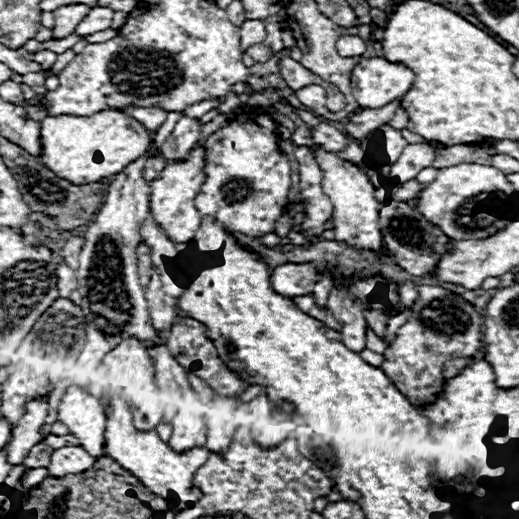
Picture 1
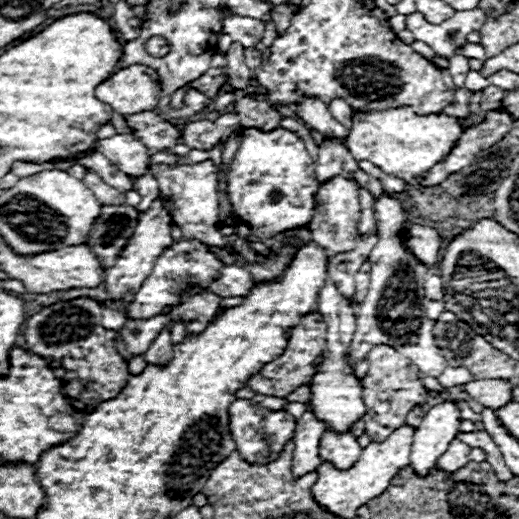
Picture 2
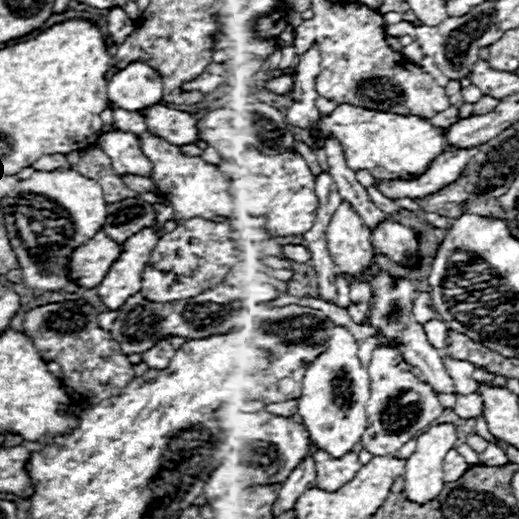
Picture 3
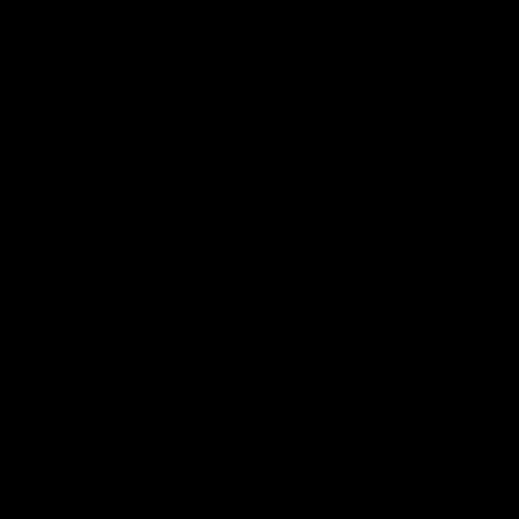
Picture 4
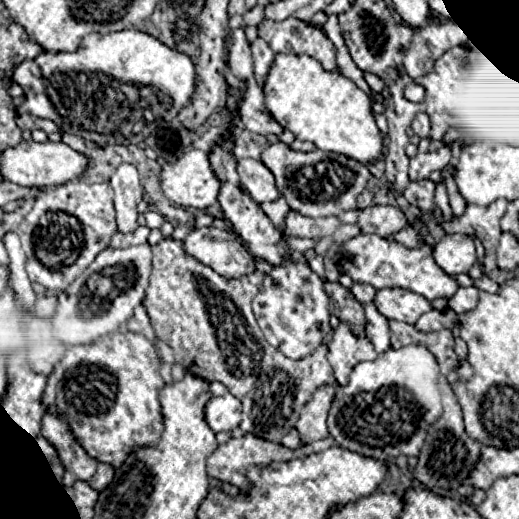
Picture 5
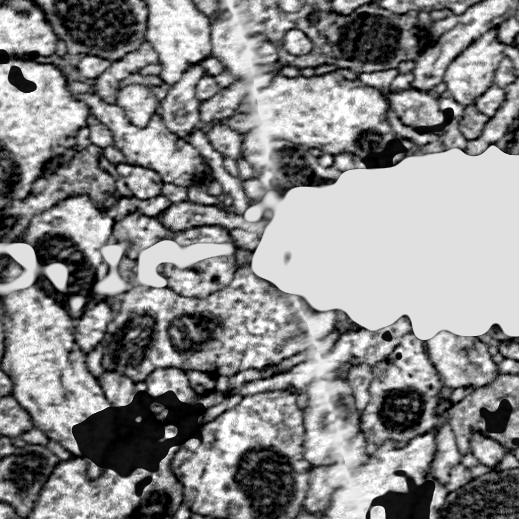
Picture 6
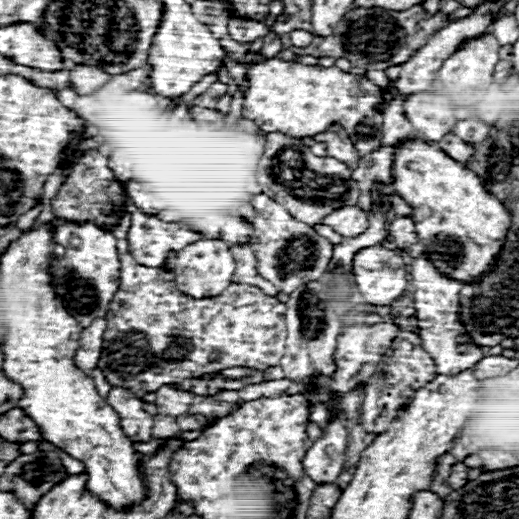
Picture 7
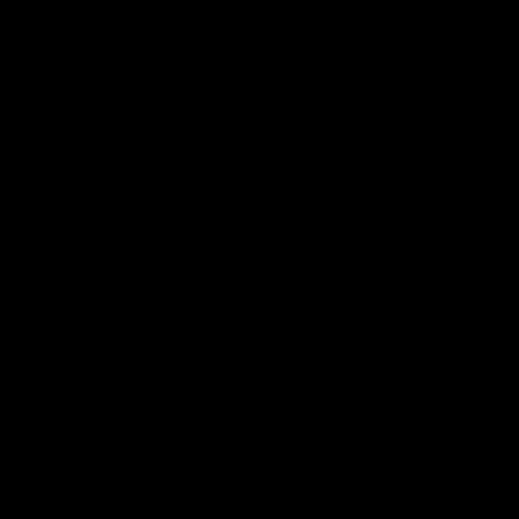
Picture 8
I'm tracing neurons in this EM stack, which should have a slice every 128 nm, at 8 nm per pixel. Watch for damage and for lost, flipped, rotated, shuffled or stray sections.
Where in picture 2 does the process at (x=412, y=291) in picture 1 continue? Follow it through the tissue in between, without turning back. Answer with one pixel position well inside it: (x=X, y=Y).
(x=112, y=320)

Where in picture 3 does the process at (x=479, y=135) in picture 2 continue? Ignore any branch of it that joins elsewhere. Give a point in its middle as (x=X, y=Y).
(x=442, y=170)

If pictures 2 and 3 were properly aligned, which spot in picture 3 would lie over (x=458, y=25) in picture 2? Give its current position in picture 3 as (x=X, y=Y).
(x=458, y=33)

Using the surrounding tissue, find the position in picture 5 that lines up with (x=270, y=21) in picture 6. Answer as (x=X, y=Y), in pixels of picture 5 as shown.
(x=443, y=96)

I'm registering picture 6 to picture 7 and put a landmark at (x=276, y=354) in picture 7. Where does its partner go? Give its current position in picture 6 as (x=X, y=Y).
(x=274, y=347)

